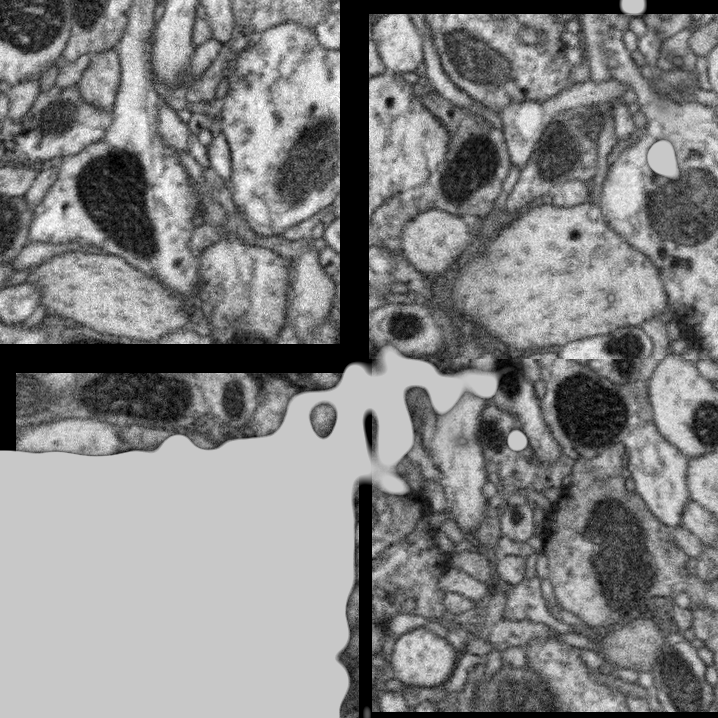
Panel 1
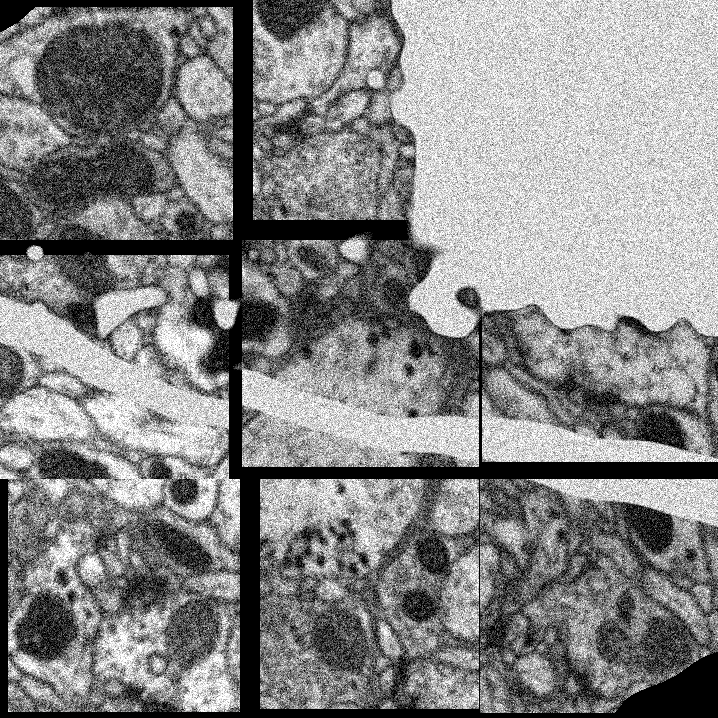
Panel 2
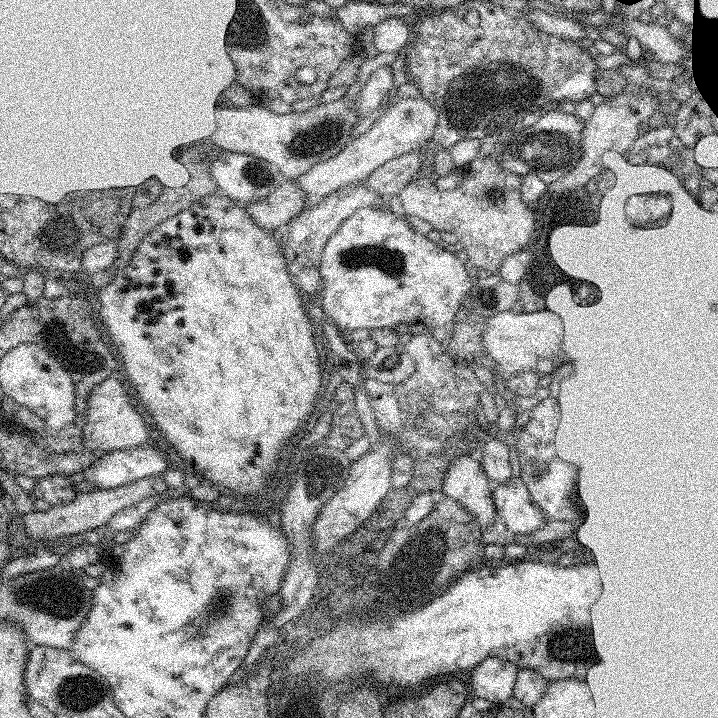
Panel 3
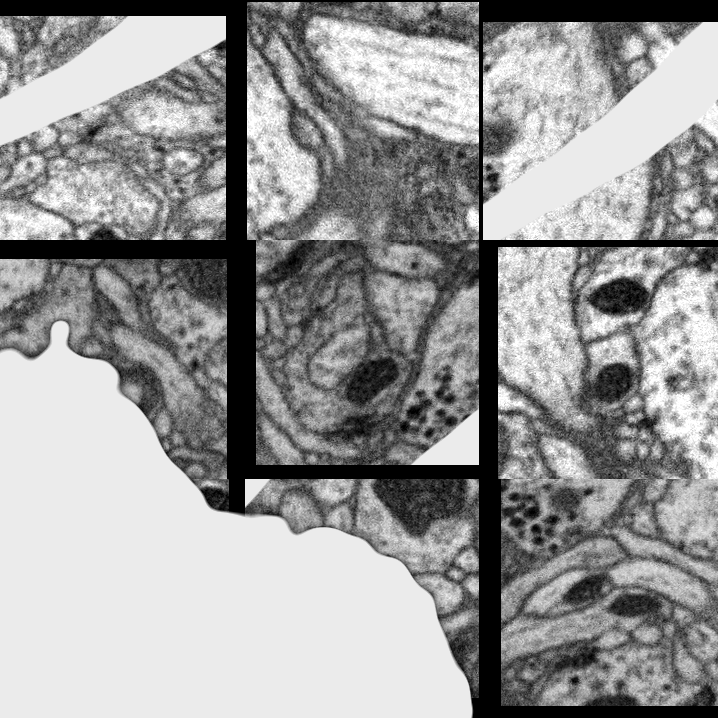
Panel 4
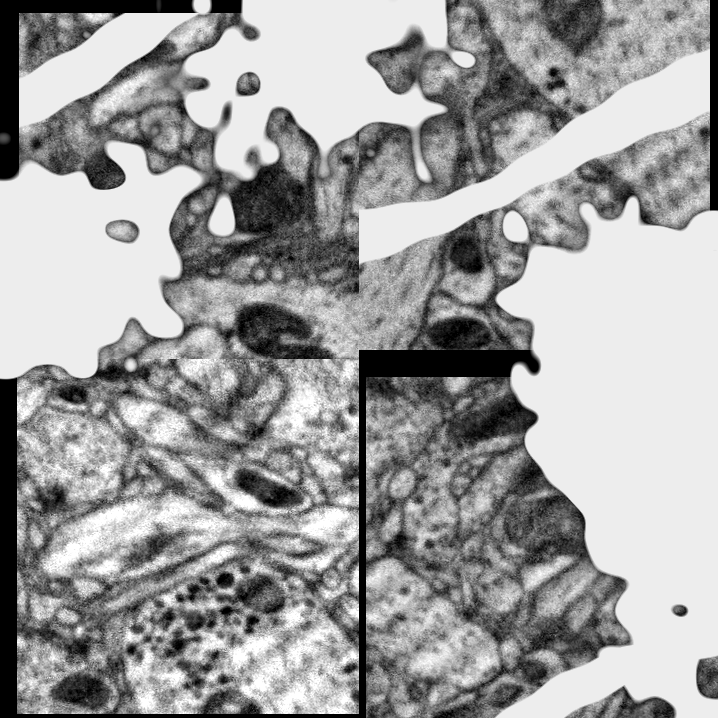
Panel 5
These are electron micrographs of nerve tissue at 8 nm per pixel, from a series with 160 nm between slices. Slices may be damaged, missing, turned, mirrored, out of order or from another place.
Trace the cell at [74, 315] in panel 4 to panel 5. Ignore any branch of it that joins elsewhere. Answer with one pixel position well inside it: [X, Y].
[500, 592]

